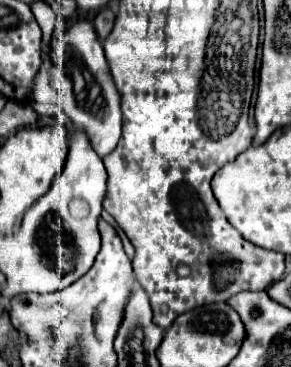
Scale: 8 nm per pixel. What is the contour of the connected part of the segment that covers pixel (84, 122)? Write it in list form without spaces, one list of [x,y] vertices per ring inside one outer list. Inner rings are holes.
[[[58,18],[50,48],[52,48],[50,58],[58,74],[58,76],[52,76],[52,82],[60,96],[62,110],[74,122],[74,126],[82,128],[88,134],[92,148],[96,150],[98,156],[110,154],[120,140],[120,126],[122,126],[120,94],[116,94],[112,76],[108,70],[108,62],[104,58],[104,50],[92,22],[72,20],[70,24]]]

